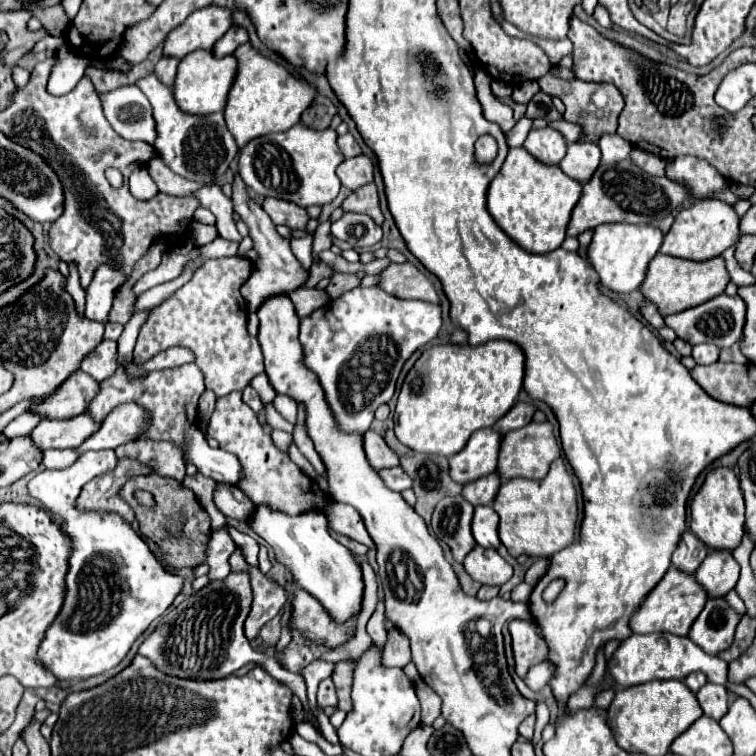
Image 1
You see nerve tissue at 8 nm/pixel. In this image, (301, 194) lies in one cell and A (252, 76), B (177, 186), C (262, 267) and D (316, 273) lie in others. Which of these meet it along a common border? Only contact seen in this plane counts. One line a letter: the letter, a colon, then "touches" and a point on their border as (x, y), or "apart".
A: touches (269, 133)
B: apart
C: touches (244, 183)
D: apart

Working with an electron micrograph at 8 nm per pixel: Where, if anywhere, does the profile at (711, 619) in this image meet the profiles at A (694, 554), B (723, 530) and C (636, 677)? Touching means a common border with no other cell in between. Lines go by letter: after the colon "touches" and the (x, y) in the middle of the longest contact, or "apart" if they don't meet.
A: apart
B: apart
C: touches (701, 647)

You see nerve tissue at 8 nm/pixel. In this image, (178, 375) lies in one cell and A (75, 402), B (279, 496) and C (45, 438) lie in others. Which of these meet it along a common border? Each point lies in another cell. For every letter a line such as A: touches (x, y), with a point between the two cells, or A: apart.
A: touches (92, 398)
B: touches (237, 460)
C: touches (92, 418)

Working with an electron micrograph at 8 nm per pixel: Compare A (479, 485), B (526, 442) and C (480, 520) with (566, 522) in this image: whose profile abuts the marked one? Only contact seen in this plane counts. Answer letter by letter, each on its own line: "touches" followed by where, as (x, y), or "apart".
A: touches (497, 493)
B: touches (532, 478)
C: touches (498, 523)

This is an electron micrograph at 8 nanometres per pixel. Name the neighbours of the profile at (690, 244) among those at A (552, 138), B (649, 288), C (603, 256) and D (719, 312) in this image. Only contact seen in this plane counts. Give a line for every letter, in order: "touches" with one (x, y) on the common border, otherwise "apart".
A: apart
B: touches (688, 259)
C: touches (661, 243)
D: apart

